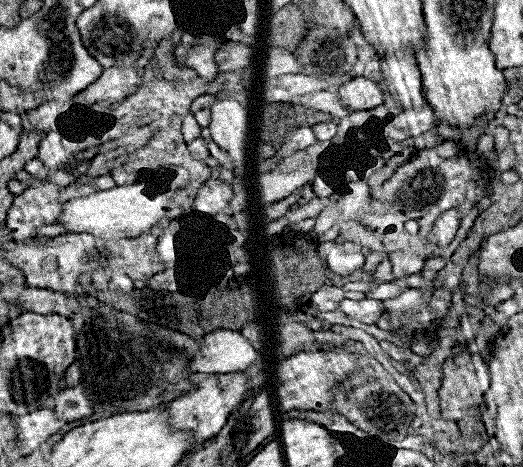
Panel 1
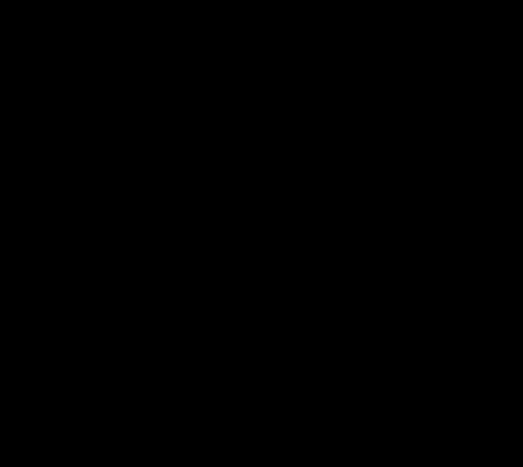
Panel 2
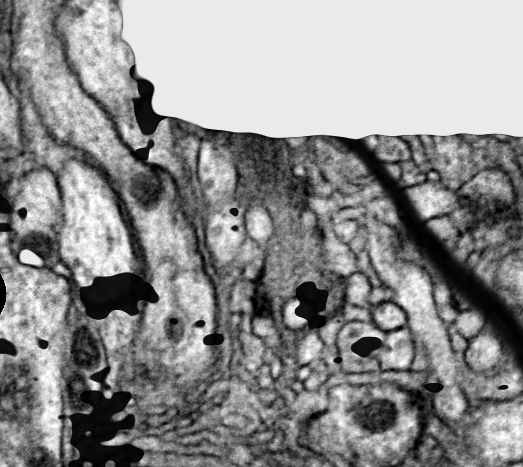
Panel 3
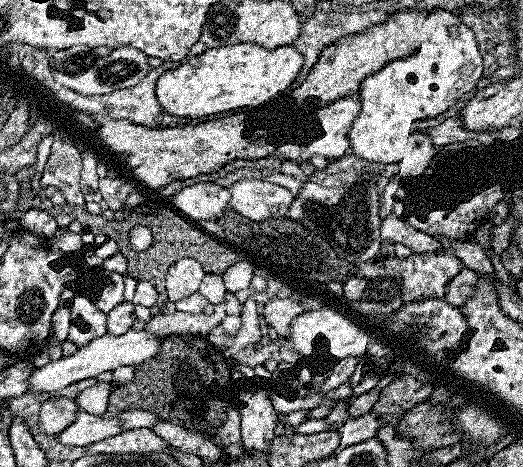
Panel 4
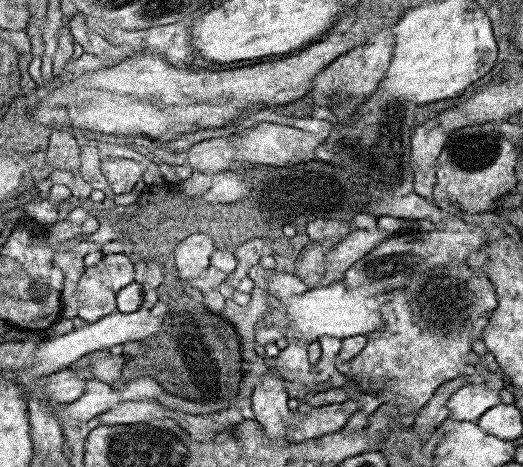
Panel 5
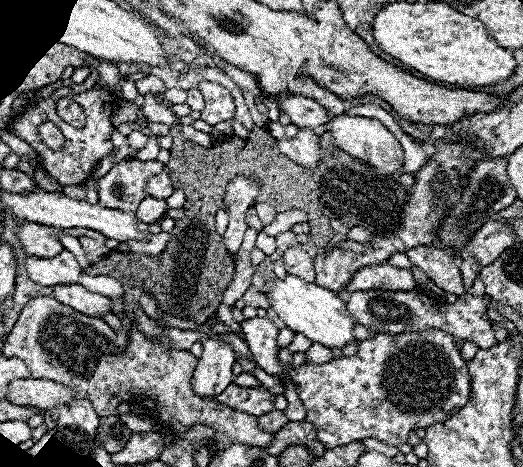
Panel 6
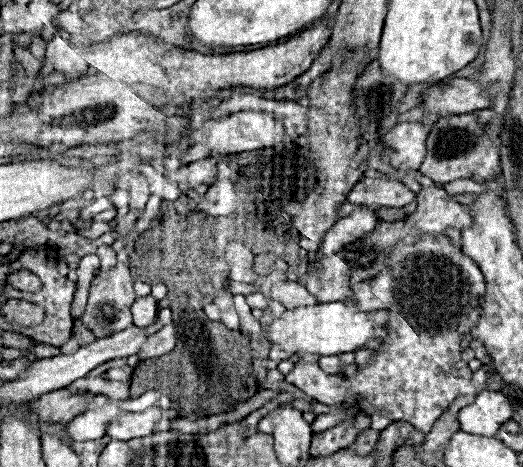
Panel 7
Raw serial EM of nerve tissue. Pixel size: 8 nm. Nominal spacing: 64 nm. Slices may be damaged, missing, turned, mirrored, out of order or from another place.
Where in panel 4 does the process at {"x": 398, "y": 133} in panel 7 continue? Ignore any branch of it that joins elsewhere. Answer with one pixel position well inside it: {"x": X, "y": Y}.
{"x": 415, "y": 154}

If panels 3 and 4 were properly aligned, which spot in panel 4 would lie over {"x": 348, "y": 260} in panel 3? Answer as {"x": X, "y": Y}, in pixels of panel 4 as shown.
{"x": 181, "y": 291}

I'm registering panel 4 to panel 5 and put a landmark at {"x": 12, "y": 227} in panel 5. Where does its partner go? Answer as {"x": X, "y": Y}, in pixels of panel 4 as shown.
{"x": 8, "y": 240}

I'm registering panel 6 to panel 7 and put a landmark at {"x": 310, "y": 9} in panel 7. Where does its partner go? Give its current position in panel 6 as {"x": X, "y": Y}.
{"x": 486, "y": 77}

